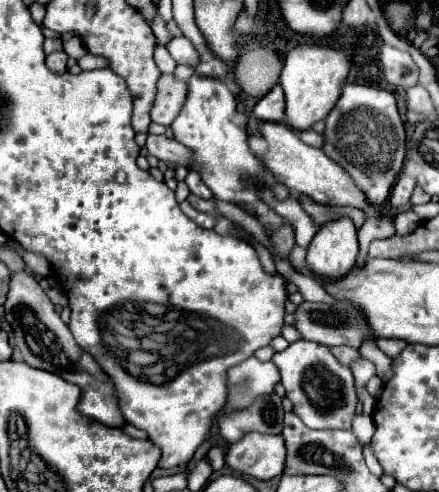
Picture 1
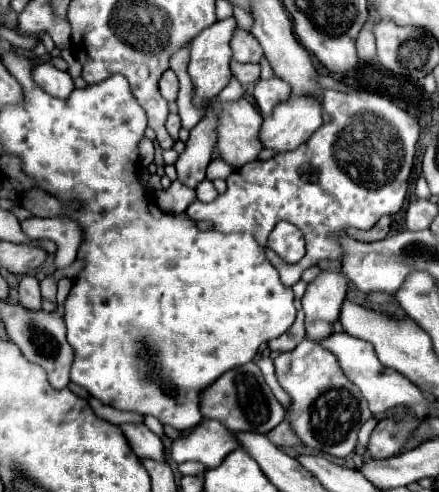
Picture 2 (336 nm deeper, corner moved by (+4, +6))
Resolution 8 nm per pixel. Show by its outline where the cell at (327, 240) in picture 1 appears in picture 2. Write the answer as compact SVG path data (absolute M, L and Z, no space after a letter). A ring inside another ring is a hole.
M320 272L302 296L306 314L306 336L322 340L332 332L332 322L338 320L342 300L346 298L348 278L342 272Z

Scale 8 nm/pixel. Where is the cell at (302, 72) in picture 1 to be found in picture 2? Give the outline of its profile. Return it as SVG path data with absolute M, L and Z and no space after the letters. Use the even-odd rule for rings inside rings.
M290 96L264 118L260 140L266 148L288 152L306 142L322 124L322 104L316 96Z

